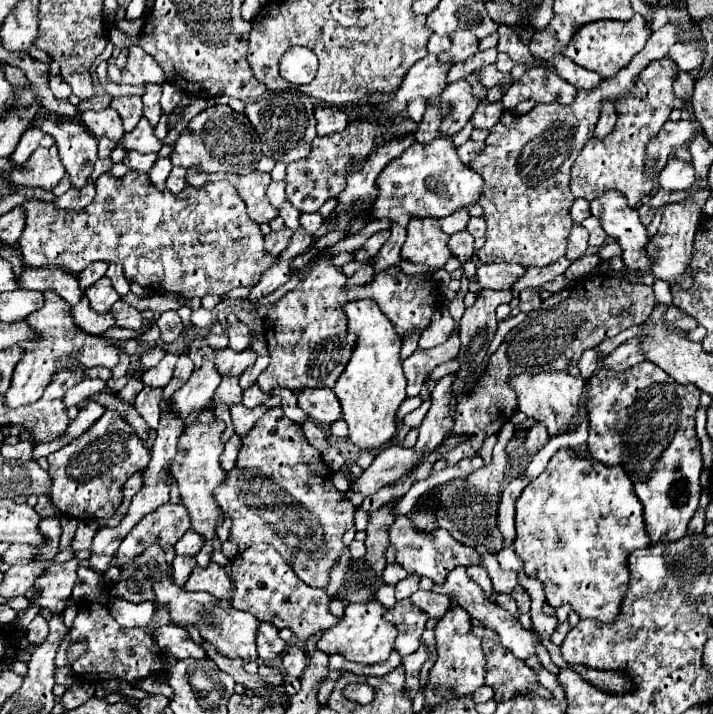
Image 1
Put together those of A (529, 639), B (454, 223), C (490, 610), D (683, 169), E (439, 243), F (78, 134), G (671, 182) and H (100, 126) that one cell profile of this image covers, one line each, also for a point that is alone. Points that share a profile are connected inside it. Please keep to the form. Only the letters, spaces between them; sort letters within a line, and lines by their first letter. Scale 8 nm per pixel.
A C
B
D G
E
F
H

